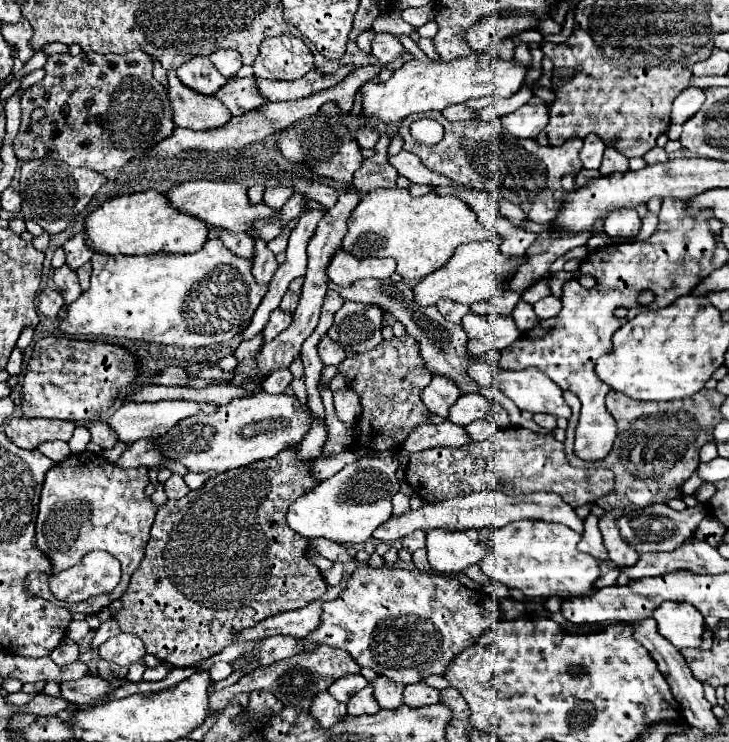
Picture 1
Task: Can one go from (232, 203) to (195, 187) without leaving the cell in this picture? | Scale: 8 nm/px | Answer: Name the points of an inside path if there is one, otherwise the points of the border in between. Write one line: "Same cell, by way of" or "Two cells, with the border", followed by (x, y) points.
Same cell, by way of (216, 190)

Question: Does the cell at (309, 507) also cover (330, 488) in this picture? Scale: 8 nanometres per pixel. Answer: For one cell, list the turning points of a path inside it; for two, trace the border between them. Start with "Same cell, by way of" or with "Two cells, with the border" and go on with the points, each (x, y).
Same cell, by way of (319, 499)

